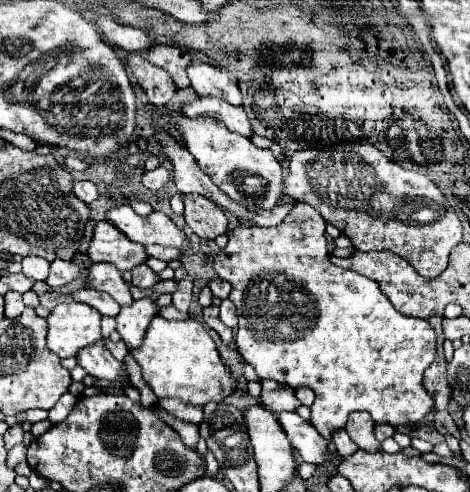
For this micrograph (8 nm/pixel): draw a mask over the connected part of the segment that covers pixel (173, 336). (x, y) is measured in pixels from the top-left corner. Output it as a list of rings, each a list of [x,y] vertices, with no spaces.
[[[155,316],[143,344],[137,350],[131,350],[131,354],[143,368],[143,378],[157,398],[181,398],[183,402],[205,406],[209,402],[223,402],[223,398],[233,394],[239,386],[239,376],[223,364],[213,338],[203,324],[193,318],[169,322]]]

